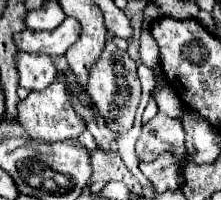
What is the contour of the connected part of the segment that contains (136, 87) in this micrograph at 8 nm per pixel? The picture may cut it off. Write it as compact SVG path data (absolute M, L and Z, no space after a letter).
M112 39L106 41L106 49L100 55L96 67L92 67L86 93L90 95L92 103L96 105L98 113L104 117L108 129L116 131L118 135L126 133L134 123L134 113L140 101L140 81L136 75L136 63L128 57L126 51L118 49Z

